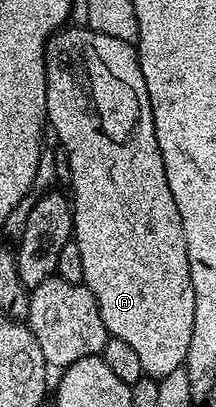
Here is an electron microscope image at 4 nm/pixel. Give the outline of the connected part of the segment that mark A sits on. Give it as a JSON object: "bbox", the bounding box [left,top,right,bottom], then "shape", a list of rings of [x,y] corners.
{"bbox":[46,28,196,379],"shape":[[[89,28],[70,29],[55,32],[46,41],[46,120],[68,156],[68,186],[74,189],[72,241],[80,248],[84,263],[82,282],[96,296],[107,335],[124,340],[136,351],[145,377],[160,379],[185,367],[196,316],[196,296],[180,212],[176,200],[172,200],[172,188],[168,188],[137,49],[122,39]]]}

